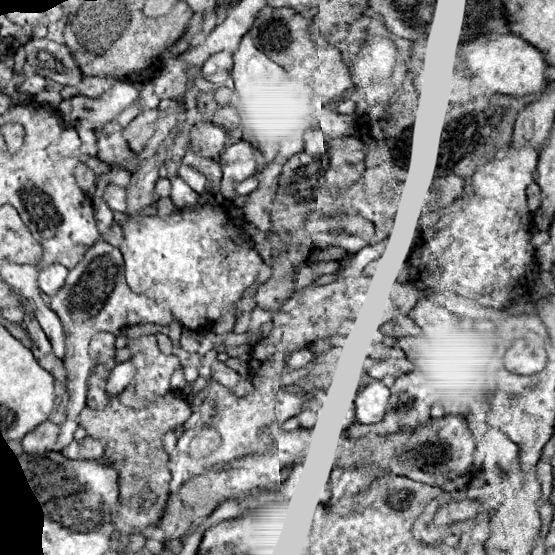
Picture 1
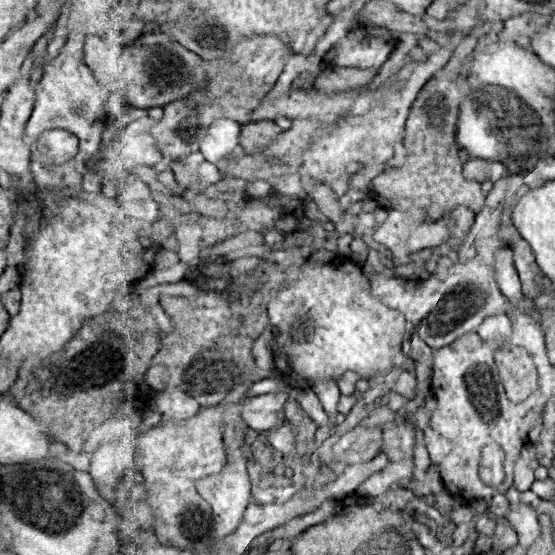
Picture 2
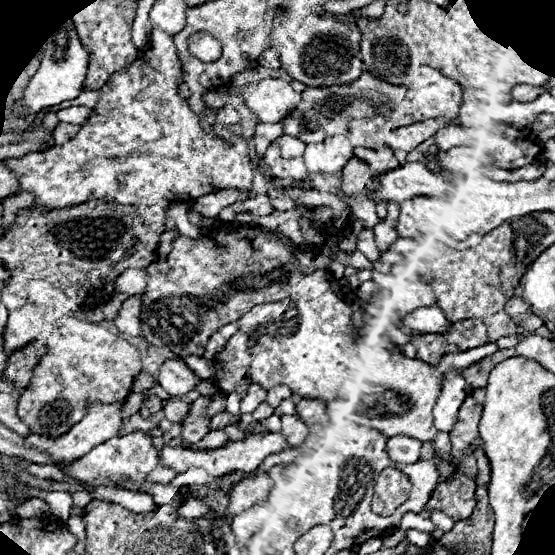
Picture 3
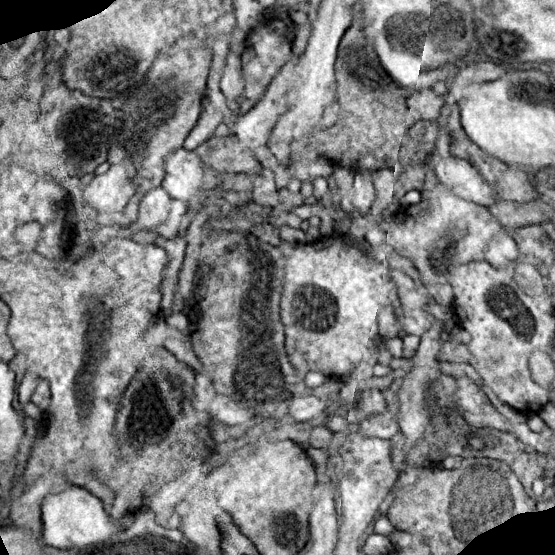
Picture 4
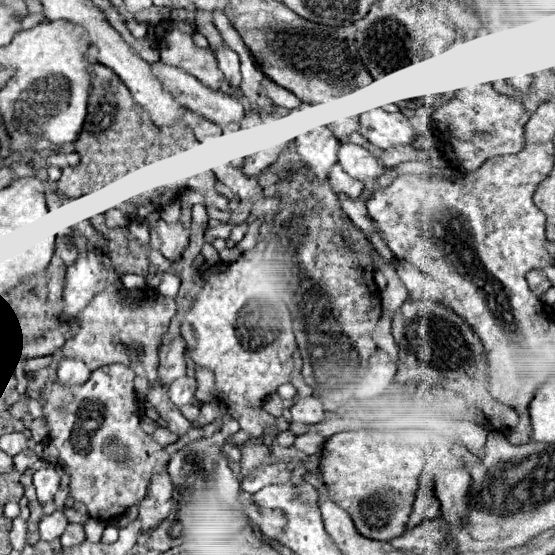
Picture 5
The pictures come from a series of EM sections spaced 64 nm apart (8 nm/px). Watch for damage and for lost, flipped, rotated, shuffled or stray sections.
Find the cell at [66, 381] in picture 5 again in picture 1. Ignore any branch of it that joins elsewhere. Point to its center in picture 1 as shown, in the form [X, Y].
[52, 278]

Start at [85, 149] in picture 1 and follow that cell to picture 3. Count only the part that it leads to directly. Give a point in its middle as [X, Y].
[244, 525]

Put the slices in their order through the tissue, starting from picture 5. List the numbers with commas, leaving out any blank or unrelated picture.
5, 4, 3, 2, 1

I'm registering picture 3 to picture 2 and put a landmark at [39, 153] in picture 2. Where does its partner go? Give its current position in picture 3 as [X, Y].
[182, 40]

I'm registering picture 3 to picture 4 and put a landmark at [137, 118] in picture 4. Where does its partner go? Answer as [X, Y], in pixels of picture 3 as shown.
[358, 94]

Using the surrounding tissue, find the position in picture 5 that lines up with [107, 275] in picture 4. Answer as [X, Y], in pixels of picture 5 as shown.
[429, 205]

